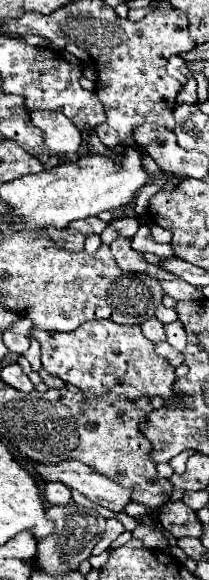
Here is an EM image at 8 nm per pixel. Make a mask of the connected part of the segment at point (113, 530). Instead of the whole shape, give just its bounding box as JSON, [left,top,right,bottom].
[92,519,124,555]

